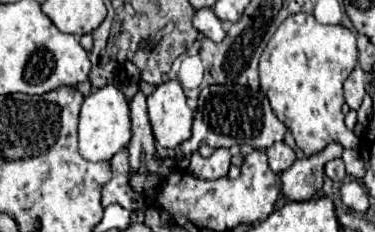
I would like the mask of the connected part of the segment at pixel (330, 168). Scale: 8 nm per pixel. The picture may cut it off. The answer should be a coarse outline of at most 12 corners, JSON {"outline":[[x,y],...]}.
{"outline":[[329,160],[325,174],[333,182],[341,182],[347,176],[341,160]]}

